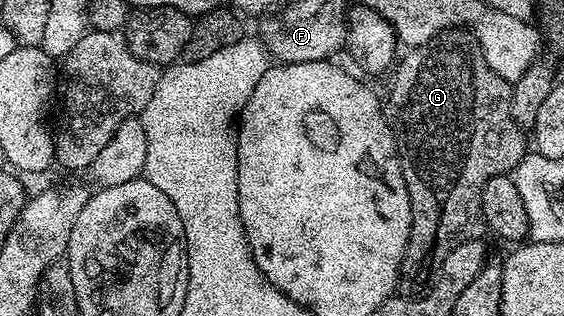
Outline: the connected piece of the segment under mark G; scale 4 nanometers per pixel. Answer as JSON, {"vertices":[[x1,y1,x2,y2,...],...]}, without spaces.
{"vertices":[[435,39,409,48,408,54,399,58,391,74,392,90,388,93,388,101,386,97,388,125,396,140,396,154,400,157,412,204,412,233,408,236,408,248,400,263,401,278,412,285,422,284,428,272,432,268,433,272,455,245,485,236,484,212,480,206,484,184,492,177,511,174,530,149,525,130,514,123,510,111,512,85,489,69,480,55,471,57,454,42,442,40]]}

